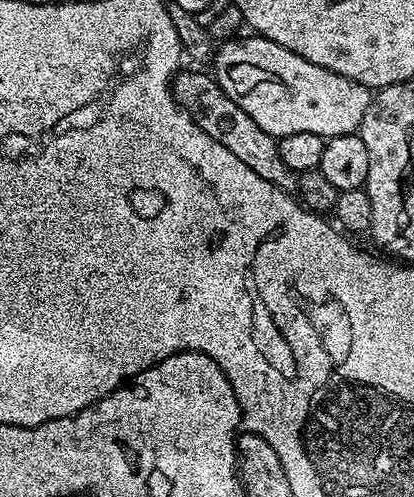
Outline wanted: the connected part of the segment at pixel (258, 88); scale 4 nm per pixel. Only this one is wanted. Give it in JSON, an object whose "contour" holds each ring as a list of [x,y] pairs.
{"contour":[[[233,37],[219,44],[214,55],[214,78],[226,93],[251,119],[258,129],[266,129],[266,133],[275,135],[277,140],[290,133],[318,133],[325,141],[336,135],[350,135],[359,132],[362,117],[372,103],[373,92],[358,81],[350,81],[350,77],[342,77],[330,69],[322,69],[322,65],[314,65],[306,61],[306,57],[298,57],[298,53],[290,53],[290,49],[282,49],[269,39],[251,37],[240,39]]]}

